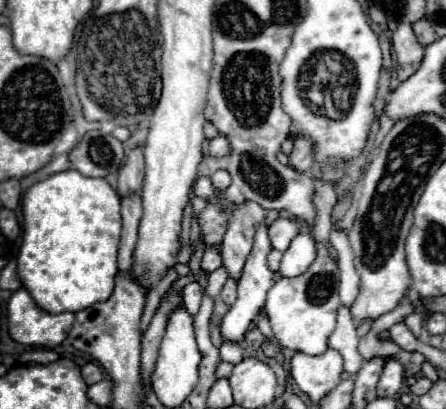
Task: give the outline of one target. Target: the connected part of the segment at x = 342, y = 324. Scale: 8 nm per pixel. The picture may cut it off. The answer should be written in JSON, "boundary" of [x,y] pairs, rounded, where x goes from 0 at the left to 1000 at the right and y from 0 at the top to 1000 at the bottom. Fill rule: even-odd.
{"boundary":[[[767,748],[758,758],[758,797],[753,797],[753,807],[744,812],[744,822],[735,831],[735,846],[767,866],[771,905],[780,914],[798,914],[807,905],[812,885],[816,885],[816,875],[803,861],[803,831],[807,826],[798,817],[798,787],[785,773],[785,758]]]}

